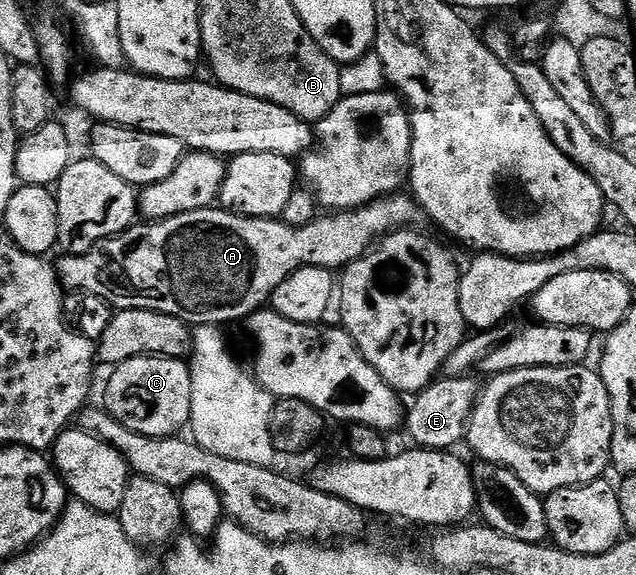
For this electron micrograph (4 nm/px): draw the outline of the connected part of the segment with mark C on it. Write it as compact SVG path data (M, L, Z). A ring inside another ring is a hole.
M129 358L112 367L110 374L113 375L105 386L104 409L115 416L119 424L127 424L131 432L156 438L171 438L180 435L190 425L192 372L188 361L179 358Z

